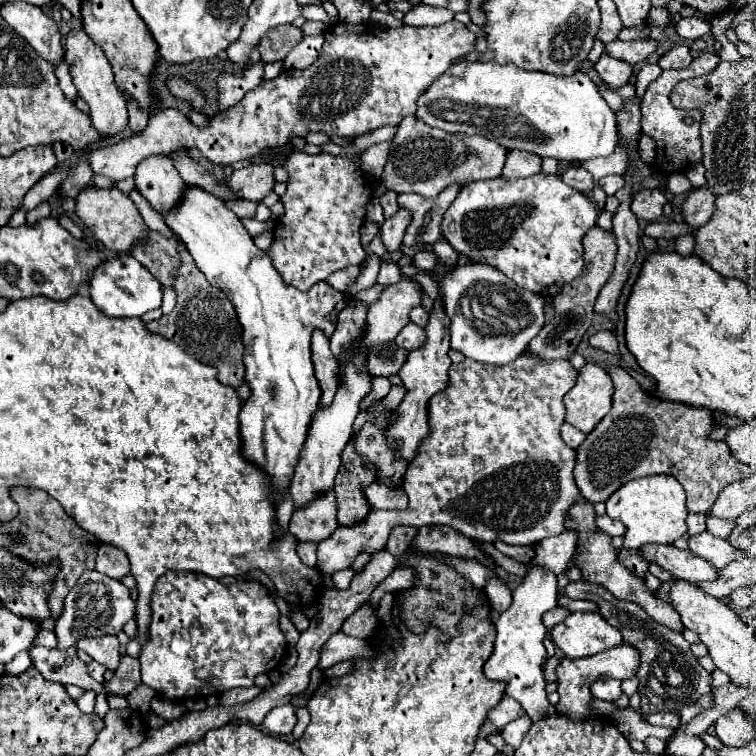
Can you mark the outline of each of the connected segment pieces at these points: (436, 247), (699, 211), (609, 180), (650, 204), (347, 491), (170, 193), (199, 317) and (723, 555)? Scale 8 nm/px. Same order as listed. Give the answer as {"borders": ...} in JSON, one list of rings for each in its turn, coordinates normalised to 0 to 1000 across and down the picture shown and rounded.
{"borders":[[[[585,312],[582,317],[577,317],[574,323],[553,320],[553,325],[556,325],[558,331],[561,331],[561,328],[569,328],[569,333],[577,336],[577,341],[579,341],[579,354],[569,357],[569,362],[571,362],[571,370],[574,370],[577,376],[582,376],[582,368],[593,365],[593,362],[603,354],[603,349],[606,349],[606,333],[595,325],[595,320],[593,320],[587,312]]],[[[934,246],[918,249],[902,270],[905,294],[915,302],[931,299],[942,286],[942,278],[947,278],[947,257],[942,257],[942,251],[934,251]]],[[[799,233],[799,235],[791,241],[791,246],[794,246],[804,259],[810,259],[810,257],[815,257],[815,254],[825,246],[825,238],[823,238],[823,233]]],[[[852,249],[844,257],[839,257],[833,275],[844,288],[865,294],[876,286],[876,275],[878,275],[881,267],[884,267],[881,259],[870,249],[862,249],[862,251]]],[[[460,585],[460,590],[452,598],[452,614],[442,643],[450,696],[466,696],[471,688],[479,688],[489,677],[479,646],[489,640],[495,632],[497,624],[481,616],[476,603],[468,598],[466,585]]],[[[220,206],[190,209],[183,217],[177,235],[180,251],[196,265],[201,278],[212,283],[230,278],[241,265],[241,254],[249,249]]],[[[235,320],[235,336],[238,336],[238,357],[230,368],[230,384],[235,389],[233,407],[193,429],[193,434],[204,442],[212,442],[228,452],[233,452],[243,466],[265,476],[267,481],[288,487],[288,503],[294,508],[315,513],[323,505],[323,455],[320,455],[320,437],[317,426],[312,421],[312,410],[302,392],[294,384],[286,384],[265,357],[259,357],[259,349],[254,347],[254,339],[249,336],[246,325]]],[[[929,704],[929,706],[913,709],[913,712],[910,712],[910,720],[913,720],[913,730],[915,730],[915,733],[921,733],[921,735],[937,741],[937,743],[944,746],[950,754],[955,754],[963,743],[987,735],[984,730],[974,728],[971,722],[966,722],[963,714],[947,712],[947,709],[942,709],[939,704]]]]}

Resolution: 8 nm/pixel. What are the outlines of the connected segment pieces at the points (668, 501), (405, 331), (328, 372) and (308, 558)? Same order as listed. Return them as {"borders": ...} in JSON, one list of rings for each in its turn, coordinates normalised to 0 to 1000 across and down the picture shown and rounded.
{"borders":[[[[852,630],[820,643],[802,661],[804,683],[828,696],[825,725],[841,728],[852,720],[889,720],[907,706],[907,653],[899,638],[889,630]]],[[[540,426],[540,429],[529,437],[529,442],[524,444],[524,450],[521,450],[521,452],[524,452],[526,458],[537,460],[537,463],[548,463],[548,460],[558,458],[558,455],[561,455],[561,450],[563,450],[561,434],[550,431],[548,426]]],[[[426,437],[413,439],[413,479],[418,489],[418,503],[426,516],[423,537],[434,537],[447,513],[447,479],[439,471],[434,444]]],[[[397,717],[394,720],[394,735],[397,735],[397,741],[402,743],[402,746],[407,746],[407,749],[418,749],[418,725],[421,725],[421,720],[418,717]]]]}

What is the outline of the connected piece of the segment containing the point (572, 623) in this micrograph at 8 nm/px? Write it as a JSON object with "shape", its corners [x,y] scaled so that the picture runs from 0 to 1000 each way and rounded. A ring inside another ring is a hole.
{"shape":[[[757,810],[730,831],[730,844],[749,870],[770,870],[820,852],[820,833],[807,828],[791,810]]]}

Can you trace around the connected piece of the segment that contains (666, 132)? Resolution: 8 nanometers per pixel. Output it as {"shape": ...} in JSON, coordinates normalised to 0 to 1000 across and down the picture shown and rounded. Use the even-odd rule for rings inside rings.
{"shape":[[[929,69],[918,82],[905,93],[878,93],[870,106],[865,106],[852,130],[849,130],[849,175],[860,177],[868,185],[868,209],[862,217],[862,225],[878,233],[907,228],[913,217],[929,214],[929,185],[926,185],[926,148],[921,146],[894,146],[886,135],[886,119],[905,103],[918,103],[934,95],[942,95],[952,82],[952,74],[947,69]],[[907,156],[915,156],[915,164],[907,164]]]}

